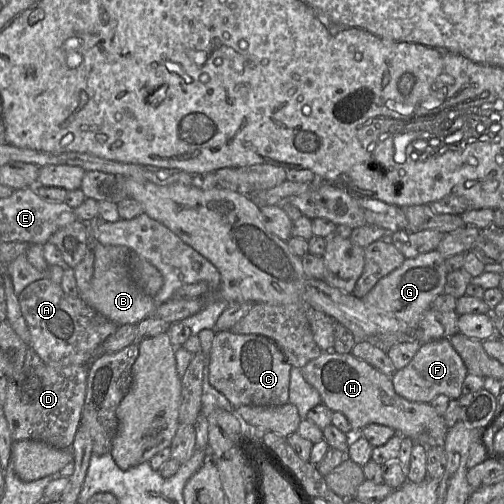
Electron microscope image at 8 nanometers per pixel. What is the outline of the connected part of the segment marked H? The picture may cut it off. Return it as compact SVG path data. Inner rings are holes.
M324 351L302 367L301 373L319 392L322 403L332 412L341 412L347 417L353 435L360 433L369 424L380 424L426 447L444 447L448 432L444 417L440 416L430 403L411 402L399 396L395 392L391 377L351 353Z

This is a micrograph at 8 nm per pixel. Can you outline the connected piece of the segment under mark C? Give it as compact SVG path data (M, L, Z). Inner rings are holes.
M216 332L209 354L208 379L234 408L288 403L291 369L292 366L276 343L263 335Z

